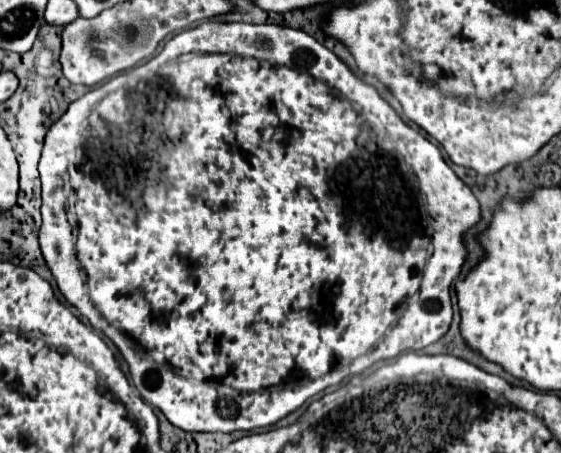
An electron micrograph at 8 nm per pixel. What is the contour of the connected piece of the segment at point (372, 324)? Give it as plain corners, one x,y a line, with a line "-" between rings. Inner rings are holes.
205,20
199,26
177,34
175,38
171,38
163,46
165,48
163,47
161,52
155,50
151,58
139,60
133,68
123,70
123,72
107,78
101,84
89,86
91,88
89,91
91,92
87,92
85,96
81,96
79,100
75,100
67,108
67,112
55,124
51,124
51,128
49,128
47,136
45,136
45,144
43,144
43,152
41,152
39,160
39,175
41,186
43,186
43,192
41,192
43,204
40,207
43,224
41,224
39,230
39,243
41,250
43,250
43,258
45,258
51,274
53,274
53,278
57,280
57,286
59,286
61,294
65,296
65,300
71,306
75,306
81,312
81,316
85,316
95,330
101,330
119,348
121,356
129,364
129,370
131,370
131,376
133,376
133,384
141,392
141,396
147,402
155,404
155,408
159,408
173,426
177,426
177,428
181,428
185,432
231,433
233,430
255,430
255,428
273,426
275,422
279,422
289,412
301,408
309,398
313,398
321,390
325,390
329,386
341,384
341,380
347,378
347,376
355,376
355,374
365,372
369,366
373,366
379,360
391,360
391,358
397,358
399,354
409,352
409,350
411,352
417,352
417,350
423,350
423,348
435,344
437,340
441,340
447,334
447,330
451,326
451,320
453,320
453,308
451,308
449,288
451,288
451,282
461,274
463,262
467,258
467,250
465,250
465,244
463,244
463,234
469,228
473,228
475,224
481,222
481,212
479,212
477,198
473,196
473,192
469,190
469,186
465,186
457,178
457,174
449,168
449,164
443,160
439,148
435,144
431,144
425,136
421,136
419,130
407,126
399,118
399,114
377,94
377,90
373,86
365,84
361,78
357,78
331,50
327,50
323,44
319,44
315,38
311,38
309,34
305,34
301,30
293,30
293,28
285,28
285,26
275,26
275,24
257,26
257,24
245,24
245,22
215,22
215,20
-
123,124
129,126
129,130
127,130
129,146
127,146
127,140
123,140
123,144
111,144
111,148
109,148
107,142
101,144
101,140
105,140
107,136
111,136
109,132
113,128
123,128
-
127,156
131,156
131,160
129,160
131,166
123,166
121,164
-
161,164
165,168
167,184
161,182
-
375,230
377,230
377,236
379,236
379,230
381,230
381,236
387,236
391,244
383,242
383,238
375,238
-
429,246
433,246
433,254
431,254
431,258
427,260
425,266
425,258
427,258
-
217,386
229,386
231,390
237,390
237,392
215,392

